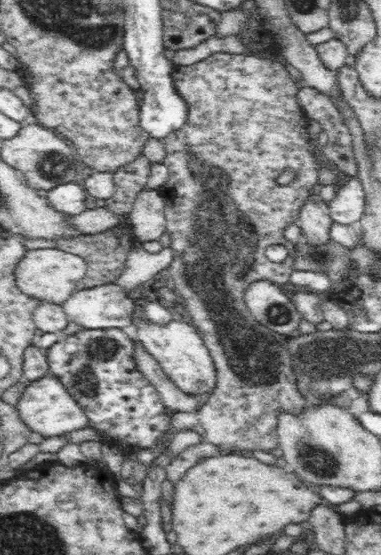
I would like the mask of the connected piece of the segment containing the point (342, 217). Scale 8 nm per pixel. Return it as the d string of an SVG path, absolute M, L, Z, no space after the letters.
M351 178L341 186L334 198L328 201L330 217L337 224L352 224L359 221L365 207L365 192L361 180Z

